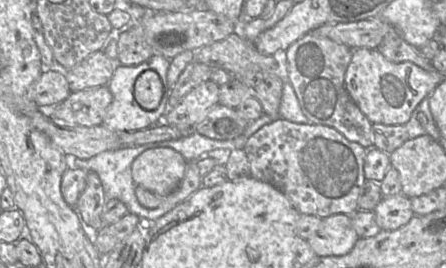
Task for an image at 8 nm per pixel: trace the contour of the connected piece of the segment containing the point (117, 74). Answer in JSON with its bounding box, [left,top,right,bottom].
[102,55,171,132]

